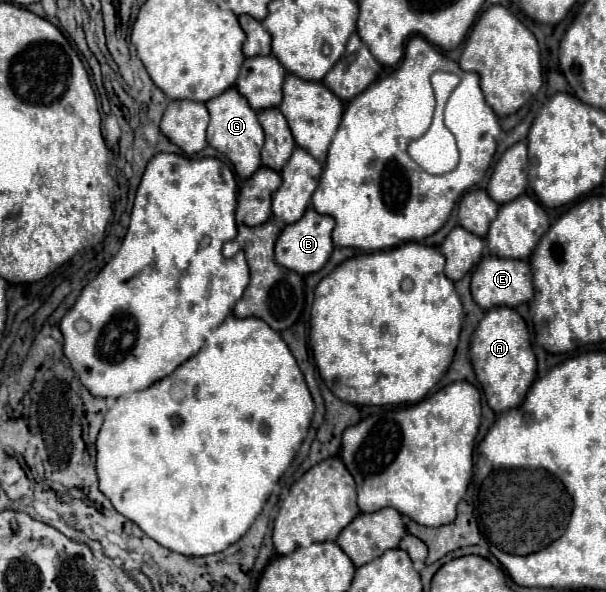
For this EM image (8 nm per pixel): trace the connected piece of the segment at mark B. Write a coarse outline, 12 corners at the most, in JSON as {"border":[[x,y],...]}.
{"border":[[309,206],[283,230],[275,262],[317,272],[333,250],[333,218]]}

